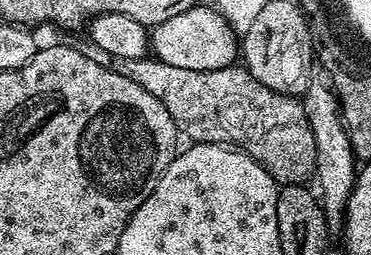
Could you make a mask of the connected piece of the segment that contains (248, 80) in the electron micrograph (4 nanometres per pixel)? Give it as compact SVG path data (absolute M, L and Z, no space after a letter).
M49 22L32 26L31 33L37 50L61 44L71 45L73 49L99 66L109 67L116 74L124 75L132 82L138 83L145 91L159 98L167 107L178 134L184 138L186 136L188 142L228 145L241 149L244 153L251 155L281 185L304 184L307 178L310 180L316 172L317 156L315 155L314 133L307 121L304 104L296 96L271 91L270 88L263 87L244 66L232 64L227 68L219 68L215 71L192 71L165 64L154 57L144 57L139 60L112 57L108 51L99 46L99 43L95 43L88 36L83 35L81 39L70 38L72 37L70 34L63 32L57 25Z

